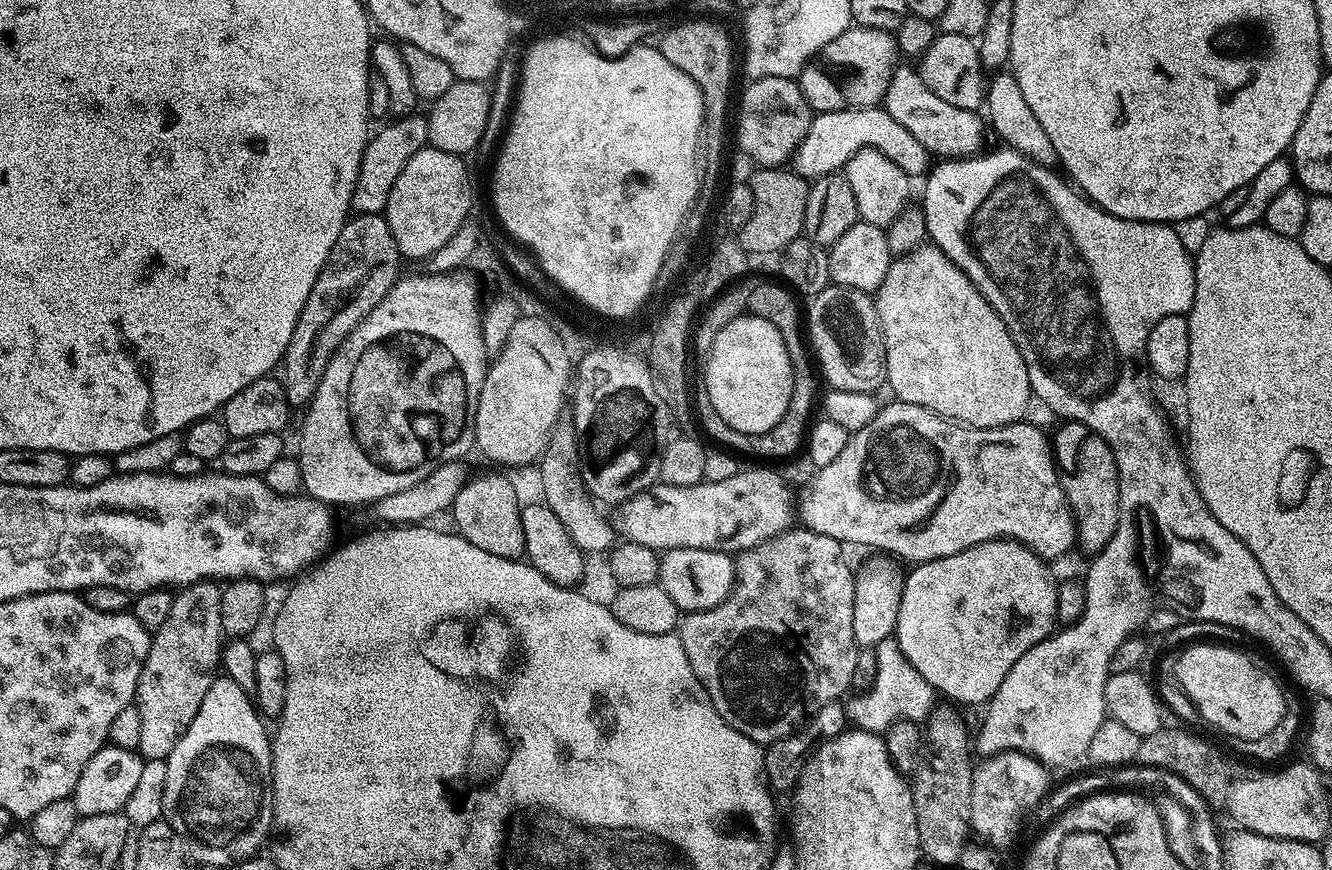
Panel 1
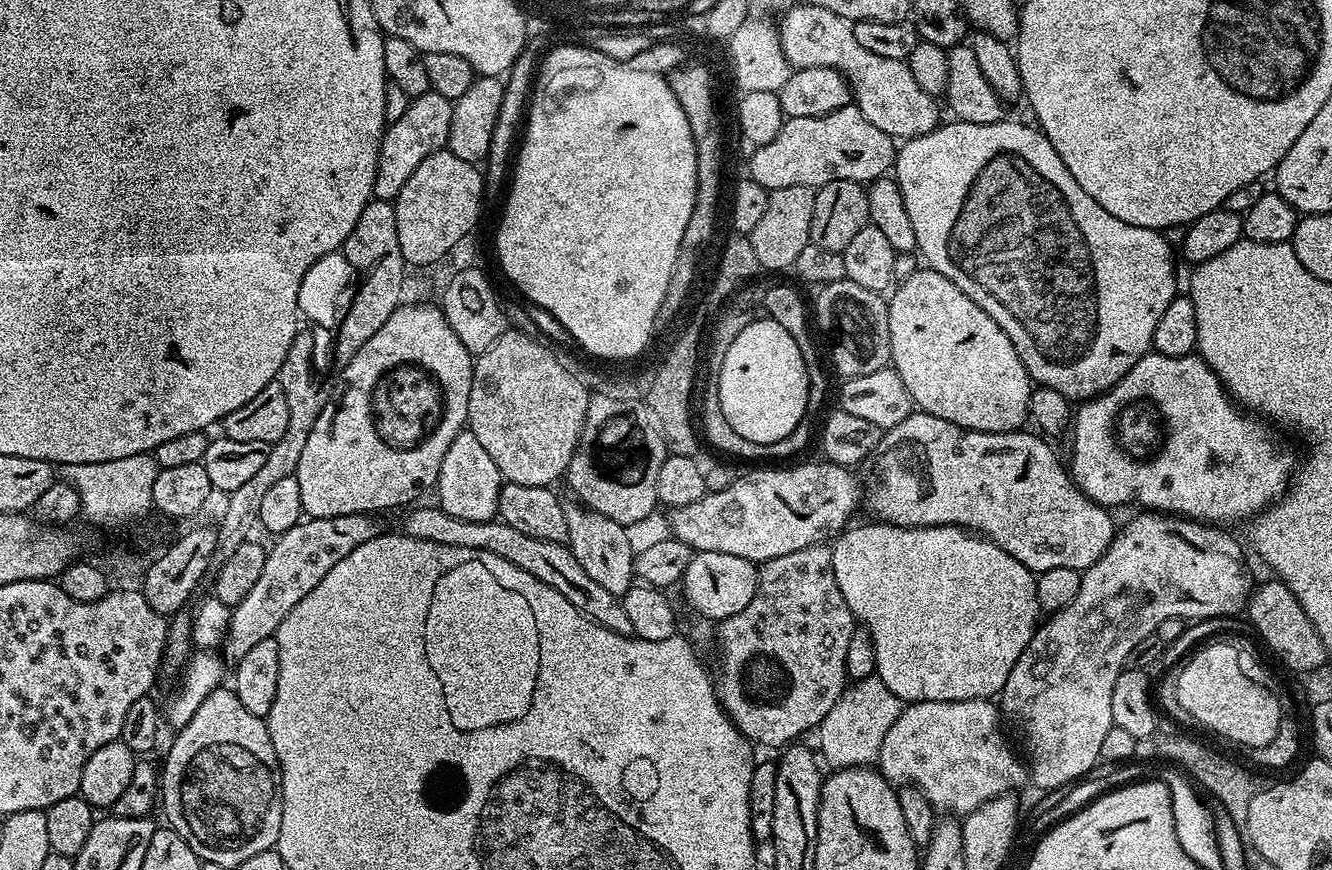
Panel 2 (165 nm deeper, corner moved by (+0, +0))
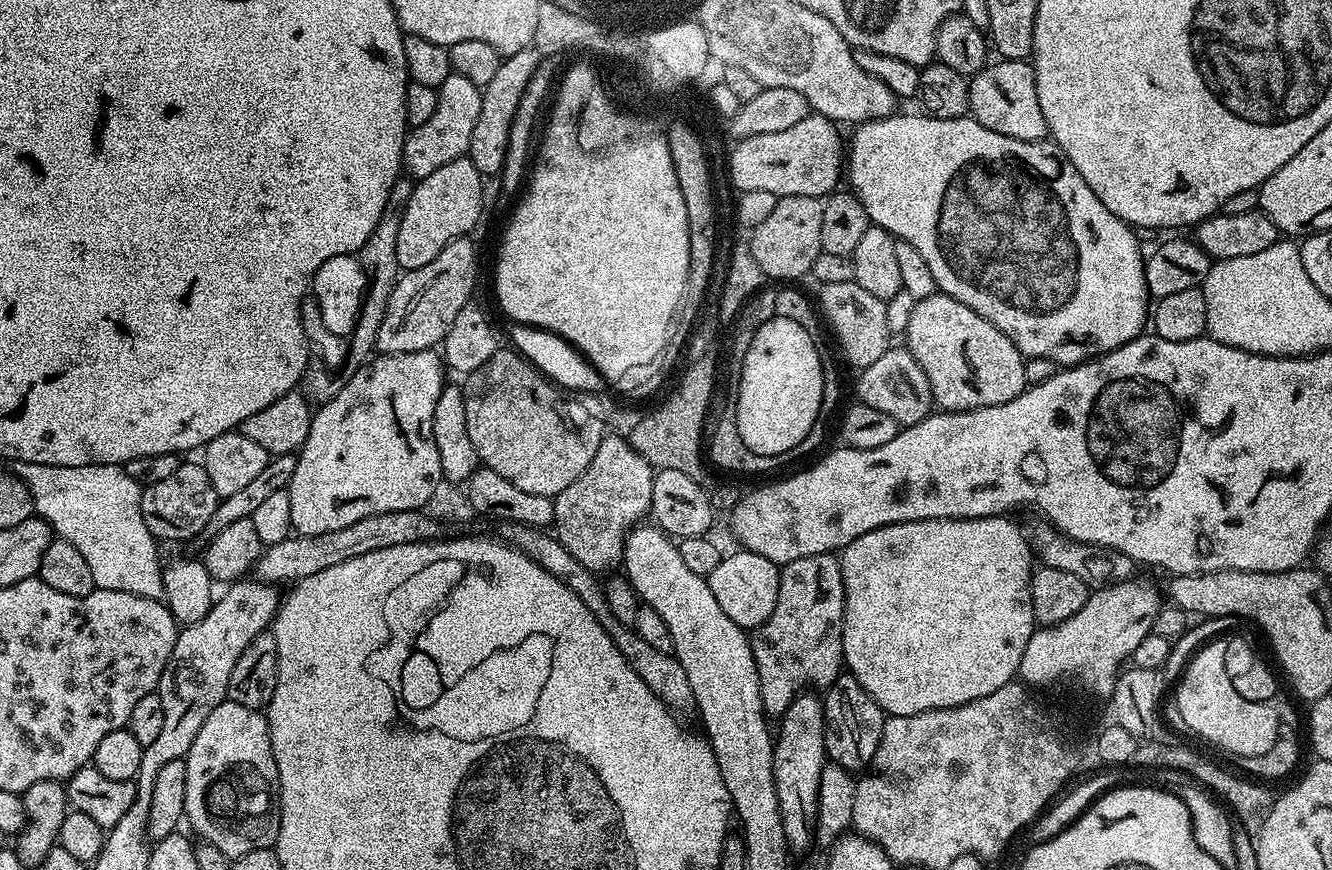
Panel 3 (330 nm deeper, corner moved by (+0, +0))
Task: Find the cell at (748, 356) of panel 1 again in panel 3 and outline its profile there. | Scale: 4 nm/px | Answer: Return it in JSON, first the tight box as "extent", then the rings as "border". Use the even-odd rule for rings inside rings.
{"extent":[737,315,824,455],"border":[[[775,315],[754,336],[742,362],[740,393],[737,400],[737,428],[745,446],[756,455],[776,455],[793,451],[810,433],[818,418],[824,397],[824,360],[816,349],[817,341],[798,322]]]}

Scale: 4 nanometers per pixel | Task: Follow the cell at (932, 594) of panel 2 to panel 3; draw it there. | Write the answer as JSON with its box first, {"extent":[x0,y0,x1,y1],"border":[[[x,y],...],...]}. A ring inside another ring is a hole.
{"extent":[838,515,1038,716],"border":[[[1007,515],[973,520],[915,520],[870,530],[870,534],[854,538],[854,542],[847,544],[839,553],[838,559],[844,579],[844,662],[850,675],[862,682],[864,689],[888,716],[913,716],[935,708],[962,706],[966,702],[986,698],[986,694],[994,694],[998,686],[1006,686],[1017,679],[1026,642],[1030,642],[1032,633],[1038,627],[1030,594],[1034,548],[1029,537],[1025,533],[1024,536],[1020,533],[1019,526]]]}

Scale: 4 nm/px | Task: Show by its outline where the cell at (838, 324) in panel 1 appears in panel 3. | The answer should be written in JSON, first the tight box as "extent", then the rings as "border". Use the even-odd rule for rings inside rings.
{"extent":[818,281,890,370],"border":[[[853,281],[821,284],[818,291],[820,291],[819,307],[822,309],[823,319],[826,324],[828,319],[828,324],[832,327],[845,358],[856,367],[856,370],[863,370],[866,366],[870,366],[870,362],[882,358],[882,354],[890,347],[885,301],[874,298],[874,294],[862,290],[862,286]]]}

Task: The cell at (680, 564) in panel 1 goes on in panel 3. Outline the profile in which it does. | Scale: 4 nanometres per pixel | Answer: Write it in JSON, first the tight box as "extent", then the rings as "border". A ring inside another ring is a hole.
{"extent":[706,550,781,630],"border":[[[735,550],[720,559],[718,566],[714,566],[706,579],[718,606],[722,606],[722,614],[726,614],[726,618],[730,618],[730,622],[739,628],[755,630],[759,624],[766,622],[766,618],[770,618],[770,614],[774,614],[774,602],[778,602],[780,569],[781,565],[770,562],[770,558],[762,558],[762,554]]]}

